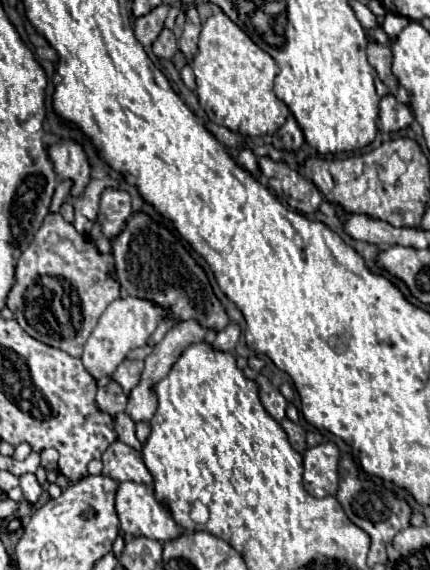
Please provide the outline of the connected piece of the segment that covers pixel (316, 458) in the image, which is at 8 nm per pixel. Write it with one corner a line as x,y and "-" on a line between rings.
333,442
317,444
315,448
307,448
303,454
303,486
315,496
331,496
337,492
337,464
339,464
339,448

